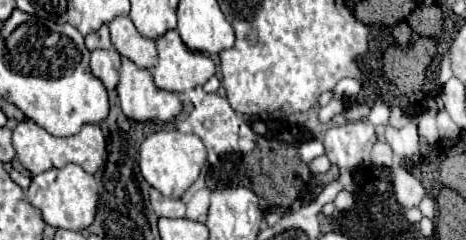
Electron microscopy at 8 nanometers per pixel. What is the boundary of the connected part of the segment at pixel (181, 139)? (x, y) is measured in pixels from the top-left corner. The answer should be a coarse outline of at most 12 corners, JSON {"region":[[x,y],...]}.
{"region":[[150,134],[138,166],[170,198],[198,178],[206,148],[196,134]]}

